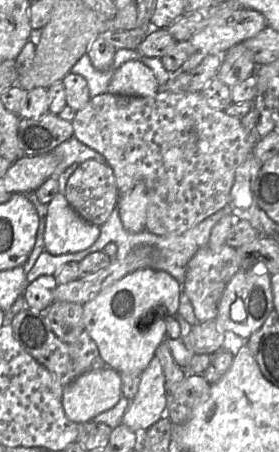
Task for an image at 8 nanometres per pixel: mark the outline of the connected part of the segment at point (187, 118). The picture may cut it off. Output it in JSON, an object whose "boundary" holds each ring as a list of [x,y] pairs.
{"boundary":[[[161,89],[152,97],[97,95],[76,112],[72,126],[73,135],[81,143],[105,157],[114,172],[120,195],[139,181],[146,183],[146,230],[158,236],[182,234],[226,208],[231,203],[236,170],[260,139],[255,131],[247,132],[240,119],[212,109],[200,93],[176,94]]]}

